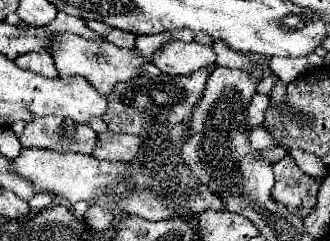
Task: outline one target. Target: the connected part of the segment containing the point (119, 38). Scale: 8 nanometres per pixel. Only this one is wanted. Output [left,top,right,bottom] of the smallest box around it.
[93,25,135,47]

